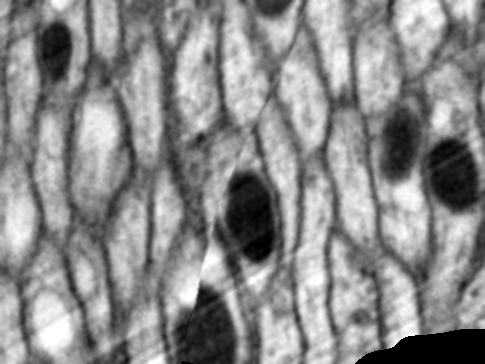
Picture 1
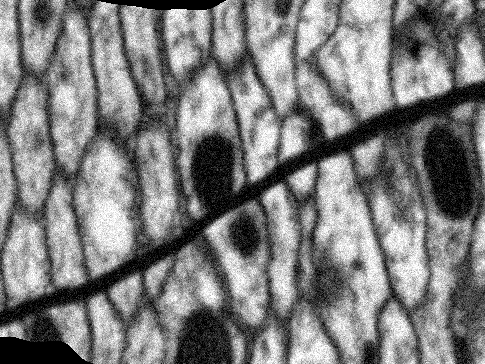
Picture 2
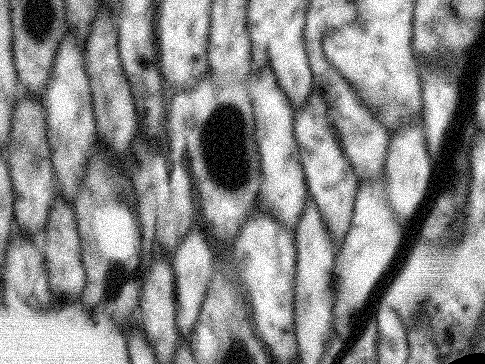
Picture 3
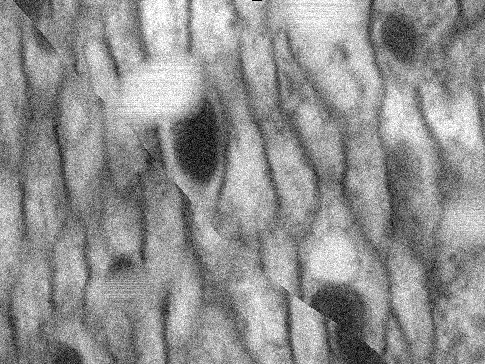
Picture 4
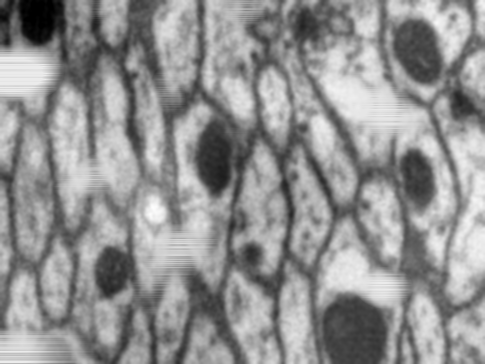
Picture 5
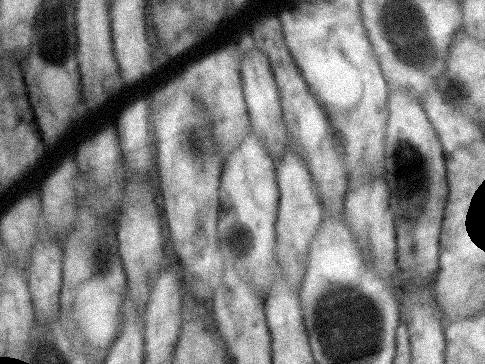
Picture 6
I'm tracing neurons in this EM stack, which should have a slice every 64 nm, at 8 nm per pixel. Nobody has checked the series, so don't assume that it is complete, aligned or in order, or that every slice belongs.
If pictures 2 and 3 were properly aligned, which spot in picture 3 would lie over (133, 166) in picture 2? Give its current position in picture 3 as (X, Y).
(128, 160)

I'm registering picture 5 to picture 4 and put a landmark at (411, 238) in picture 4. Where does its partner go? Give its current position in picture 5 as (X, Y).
(424, 250)

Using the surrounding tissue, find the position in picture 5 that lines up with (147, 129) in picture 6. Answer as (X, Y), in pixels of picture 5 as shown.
(167, 155)

